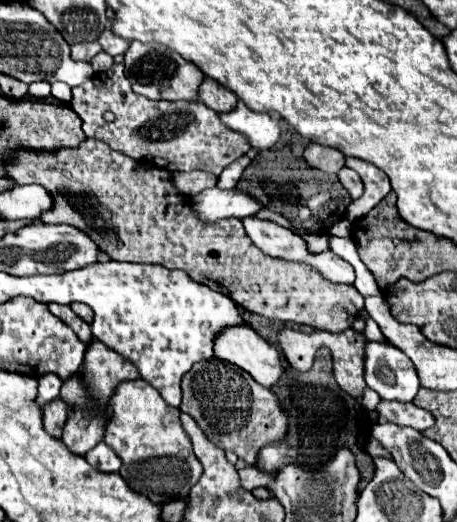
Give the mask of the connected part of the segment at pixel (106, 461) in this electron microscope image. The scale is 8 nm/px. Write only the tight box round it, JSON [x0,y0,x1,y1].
[84,442,120,472]

